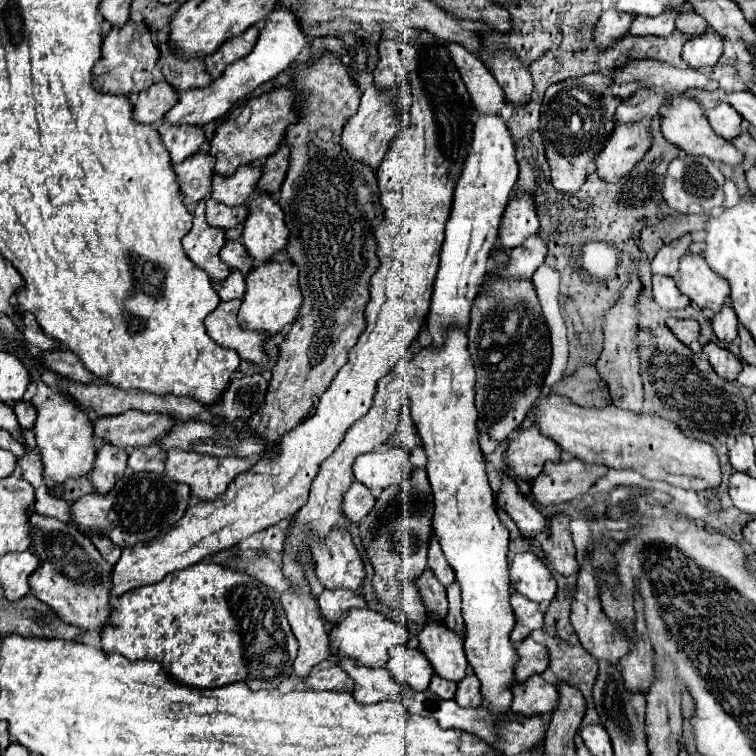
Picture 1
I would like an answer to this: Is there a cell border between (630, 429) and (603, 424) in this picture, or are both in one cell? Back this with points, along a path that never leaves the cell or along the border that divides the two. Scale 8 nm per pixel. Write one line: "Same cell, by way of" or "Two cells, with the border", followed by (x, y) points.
Same cell, by way of (616, 432)

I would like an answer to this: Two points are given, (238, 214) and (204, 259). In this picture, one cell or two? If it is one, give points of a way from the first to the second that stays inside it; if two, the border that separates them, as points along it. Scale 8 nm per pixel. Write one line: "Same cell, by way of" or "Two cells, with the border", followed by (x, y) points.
Two cells, with the border (205, 199), (206, 222), (210, 226), (221, 228), (225, 231)

